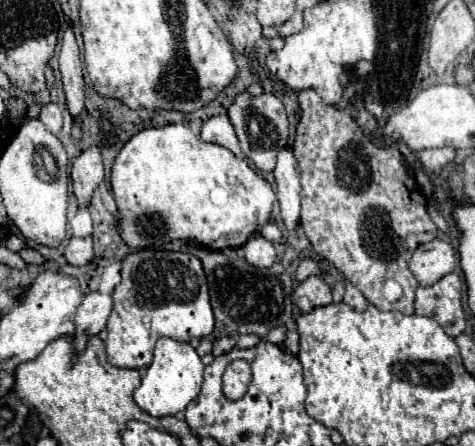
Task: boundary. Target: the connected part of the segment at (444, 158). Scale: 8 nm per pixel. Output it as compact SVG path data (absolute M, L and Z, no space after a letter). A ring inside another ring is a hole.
M425 149L419 153L419 159L429 171L441 171L447 163L455 159L455 149Z

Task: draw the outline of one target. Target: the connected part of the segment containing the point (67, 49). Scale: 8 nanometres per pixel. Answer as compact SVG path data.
M65 29L62 36L61 55L59 55L59 71L63 75L67 107L73 119L83 117L83 111L85 111L83 62L85 62L85 55L80 52L75 43L73 29Z

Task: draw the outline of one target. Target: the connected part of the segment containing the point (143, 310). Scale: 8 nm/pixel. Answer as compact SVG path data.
M141 249L137 253L127 255L121 263L123 263L121 283L113 291L113 311L107 319L107 339L105 339L105 353L111 365L125 369L149 367L153 359L153 345L157 343L159 337L171 337L175 341L187 343L193 337L201 339L213 331L215 319L209 303L209 289L201 261L197 257L193 257L191 253Z

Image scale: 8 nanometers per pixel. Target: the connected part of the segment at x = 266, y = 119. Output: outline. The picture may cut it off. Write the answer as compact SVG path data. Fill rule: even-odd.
M243 91L233 99L227 113L235 127L235 133L245 157L253 161L257 169L273 171L277 149L283 149L289 143L289 121L287 121L283 103L271 93L261 93L257 97L251 97L247 91Z

